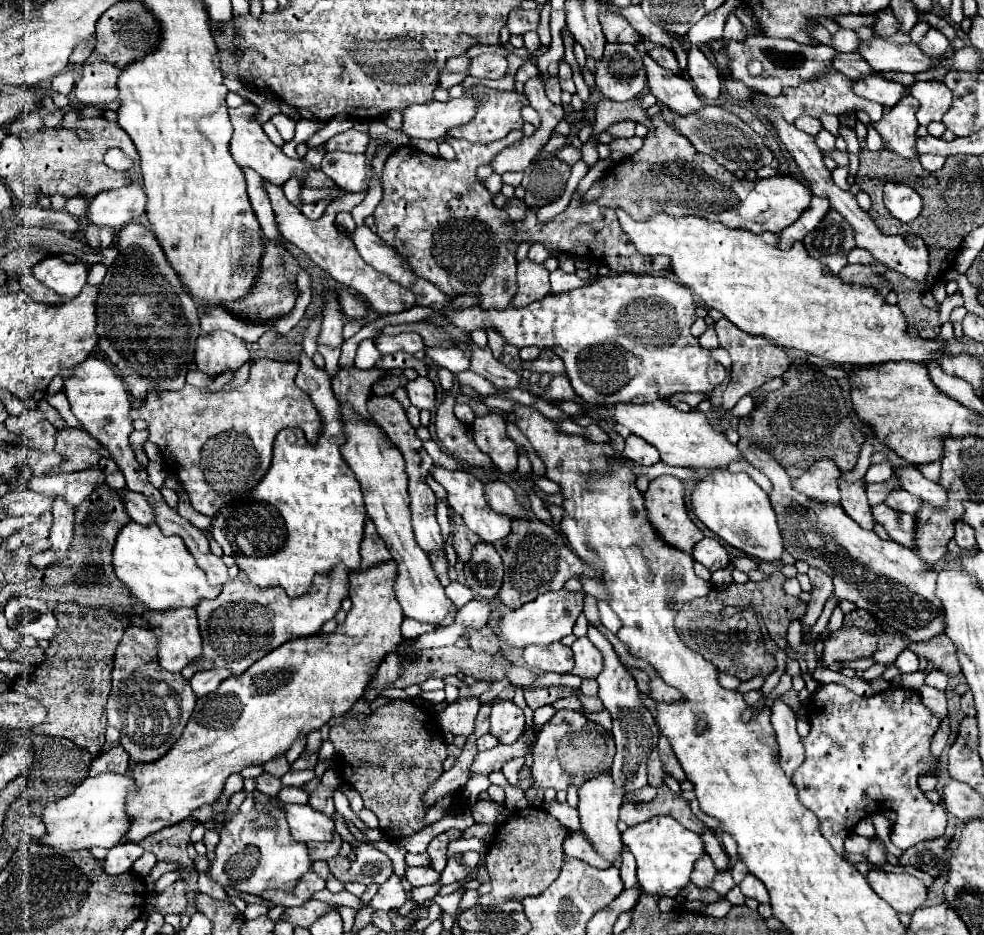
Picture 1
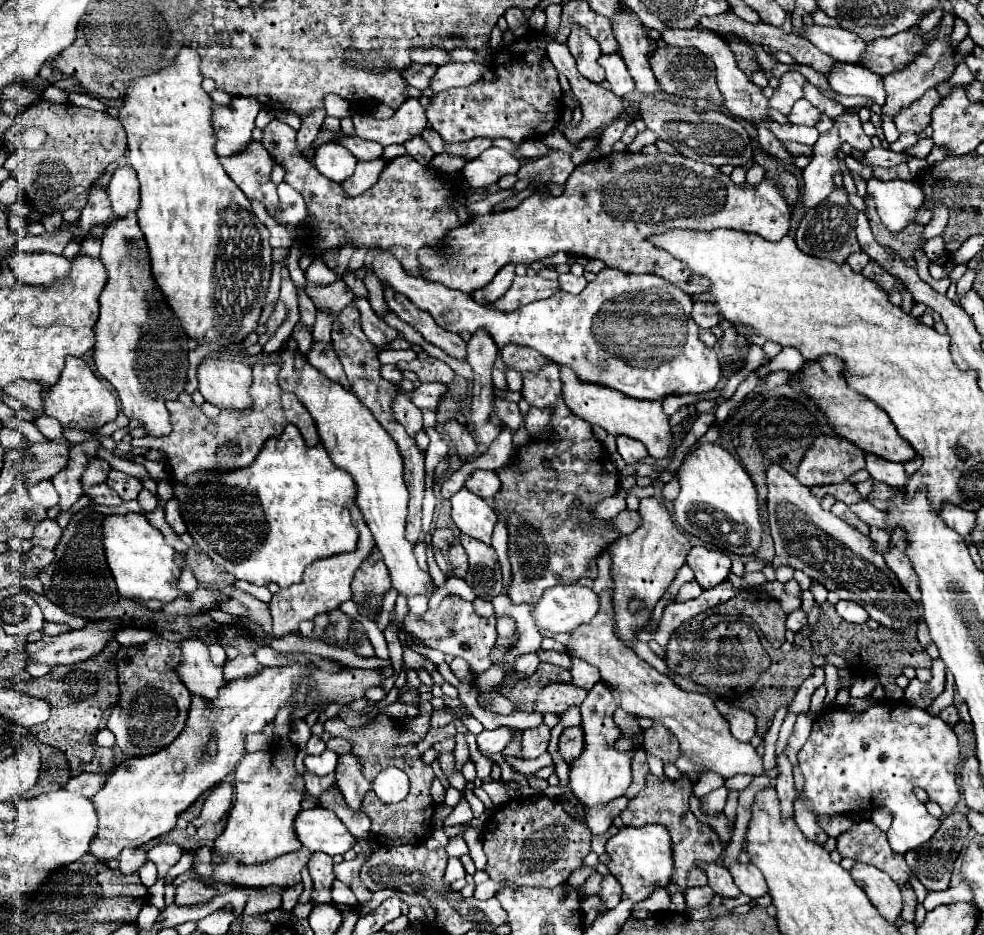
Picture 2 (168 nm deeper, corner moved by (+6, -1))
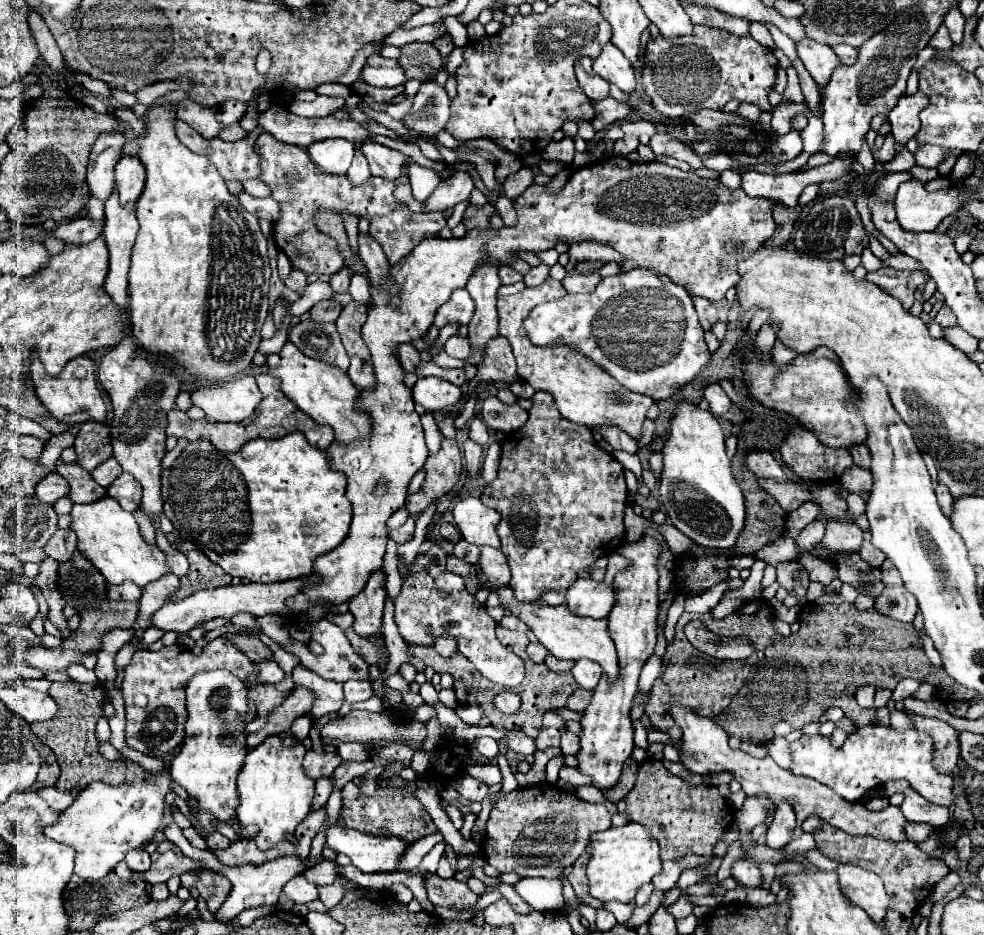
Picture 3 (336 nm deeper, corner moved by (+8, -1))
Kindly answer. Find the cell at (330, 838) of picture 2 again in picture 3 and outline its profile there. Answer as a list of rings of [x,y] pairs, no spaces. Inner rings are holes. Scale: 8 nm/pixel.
[[[331,826],[327,830],[327,846],[335,852],[347,854],[351,862],[363,872],[393,874],[399,870],[399,860],[411,844],[403,842],[401,838],[379,838],[373,834],[363,834],[359,830]],[[387,848],[391,862],[387,858]]]

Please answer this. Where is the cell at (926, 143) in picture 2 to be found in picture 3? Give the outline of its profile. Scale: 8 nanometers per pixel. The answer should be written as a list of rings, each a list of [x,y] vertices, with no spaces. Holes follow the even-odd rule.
[[[923,144],[921,150],[915,154],[915,160],[917,160],[919,166],[937,168],[939,162],[943,162],[943,154],[955,154],[955,158],[959,158],[963,152],[961,150],[949,150],[949,148],[941,148],[941,146]]]

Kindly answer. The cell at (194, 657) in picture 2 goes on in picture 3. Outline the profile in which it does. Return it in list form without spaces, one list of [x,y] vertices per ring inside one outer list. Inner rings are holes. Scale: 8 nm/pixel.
[[[211,670],[205,674],[197,674],[185,688],[187,692],[187,722],[185,722],[185,740],[175,758],[171,758],[171,776],[173,780],[183,786],[197,802],[197,808],[189,808],[189,812],[199,820],[195,828],[197,834],[205,836],[215,832],[215,822],[229,824],[235,818],[235,810],[239,808],[239,792],[237,792],[237,774],[243,768],[243,758],[247,756],[247,722],[237,722],[237,716],[247,710],[247,686],[239,682],[231,672],[227,670]]]

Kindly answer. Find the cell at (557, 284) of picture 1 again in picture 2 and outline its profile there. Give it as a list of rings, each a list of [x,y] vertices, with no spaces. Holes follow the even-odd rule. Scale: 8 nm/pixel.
[[[569,272],[569,274],[561,274],[557,282],[559,282],[559,288],[561,288],[561,290],[571,292],[571,294],[579,294],[579,292],[587,286],[587,280],[585,280],[583,276],[577,278],[577,276],[573,276],[571,272]]]

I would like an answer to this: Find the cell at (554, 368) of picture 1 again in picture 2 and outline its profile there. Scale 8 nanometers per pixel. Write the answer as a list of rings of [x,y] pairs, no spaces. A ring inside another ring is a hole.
[[[549,362],[539,370],[539,372],[523,372],[523,398],[537,408],[551,408],[553,416],[551,416],[551,424],[553,424],[553,436],[545,442],[537,442],[537,440],[529,440],[529,444],[525,444],[523,448],[517,450],[515,454],[515,462],[509,466],[503,466],[497,470],[499,480],[501,480],[501,490],[495,498],[495,510],[499,514],[503,514],[507,518],[507,530],[509,530],[509,554],[511,554],[511,566],[513,566],[513,578],[509,584],[509,598],[513,604],[535,604],[545,588],[557,586],[557,584],[575,584],[579,578],[595,578],[597,576],[597,564],[595,564],[595,556],[607,546],[611,544],[617,534],[609,532],[605,536],[597,536],[593,532],[585,532],[581,530],[581,522],[595,522],[595,524],[603,524],[601,520],[595,520],[593,516],[589,516],[589,506],[609,498],[617,492],[619,488],[619,472],[615,468],[615,464],[611,462],[611,458],[607,458],[609,454],[605,452],[605,448],[601,446],[599,440],[595,440],[593,432],[591,432],[591,424],[585,422],[583,418],[577,418],[563,400],[563,392],[561,392],[561,370],[555,362]],[[549,460],[549,466],[545,466],[543,462]],[[573,500],[579,500],[583,506],[575,508]]]

